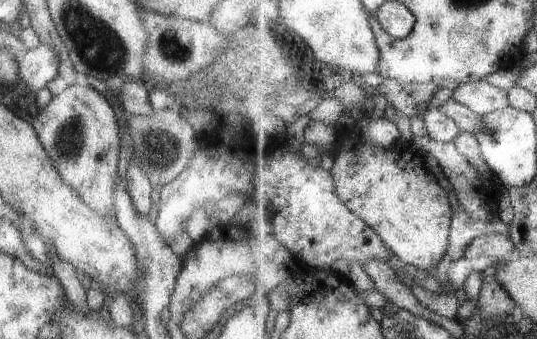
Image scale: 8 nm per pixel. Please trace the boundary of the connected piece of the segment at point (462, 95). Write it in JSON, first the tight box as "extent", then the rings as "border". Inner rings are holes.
{"extent":[451,80,510,115],"border":[[[486,80],[459,84],[451,98],[482,115],[510,106],[508,90],[495,88]]]}

